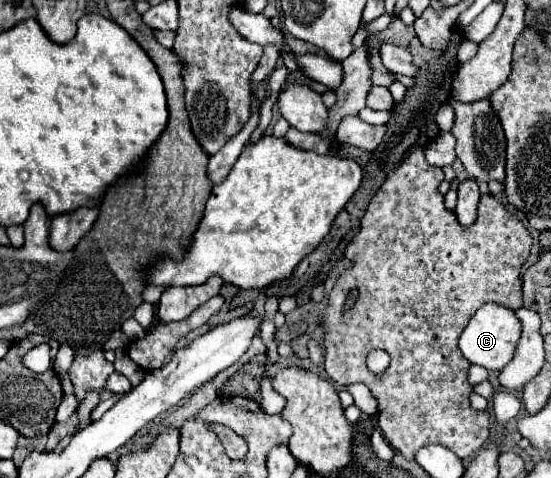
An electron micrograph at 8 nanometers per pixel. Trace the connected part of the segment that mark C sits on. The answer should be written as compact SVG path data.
M486 303L476 311L468 327L464 329L460 337L460 351L470 363L486 367L488 371L500 371L512 361L516 345L520 341L520 331L522 331L522 323L514 311L504 309L502 305L496 303Z

